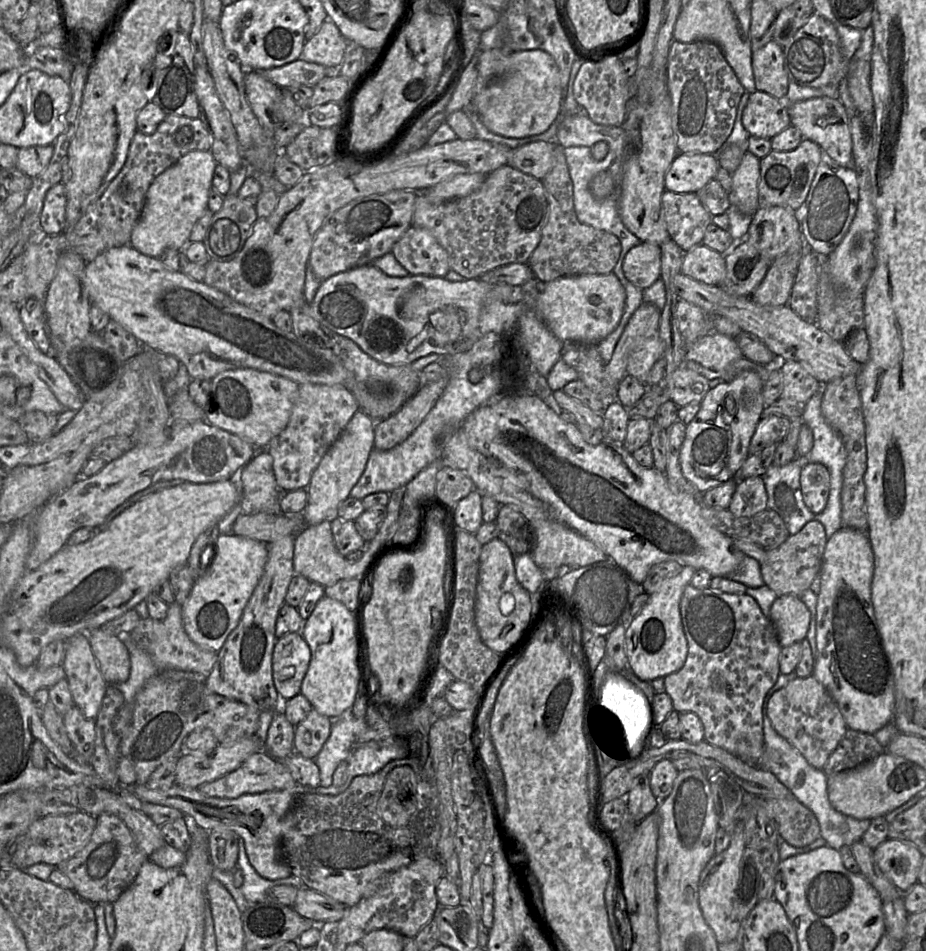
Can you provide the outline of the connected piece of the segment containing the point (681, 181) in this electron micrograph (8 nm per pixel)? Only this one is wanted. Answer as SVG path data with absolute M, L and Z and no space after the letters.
M678 153L665 174L665 190L697 193L710 180L715 179L718 168L716 155Z

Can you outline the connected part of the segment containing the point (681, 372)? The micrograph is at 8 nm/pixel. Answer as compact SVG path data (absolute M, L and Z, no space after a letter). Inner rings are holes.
M684 365L677 368L671 375L666 375L665 369L663 386L668 399L673 401L678 407L683 407L690 403L700 403L706 393L710 390L709 380L686 368Z

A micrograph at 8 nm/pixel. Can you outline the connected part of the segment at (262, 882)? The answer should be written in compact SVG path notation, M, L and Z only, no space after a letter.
M239 838L239 854L237 865L243 872L244 881L241 890L248 901L260 903L268 900L268 891L276 885L290 885L295 887L304 887L301 879L293 874L287 878L269 880L260 876L251 865L248 858L244 841Z

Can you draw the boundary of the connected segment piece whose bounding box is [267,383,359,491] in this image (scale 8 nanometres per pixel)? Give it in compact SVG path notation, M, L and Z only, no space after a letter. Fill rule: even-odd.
M299 384L298 397L287 426L267 445L267 452L273 458L275 479L281 491L307 489L322 458L358 411L355 397L344 386Z

